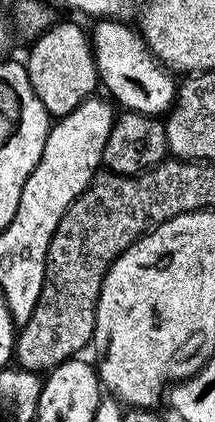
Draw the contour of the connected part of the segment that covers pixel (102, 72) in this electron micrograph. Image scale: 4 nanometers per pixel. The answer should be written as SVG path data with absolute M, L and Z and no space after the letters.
M102 18L92 28L94 61L98 67L101 87L111 92L109 95L122 103L128 112L139 112L145 116L161 117L169 112L176 95L176 80L166 65L161 64L150 52L145 40L118 18Z

